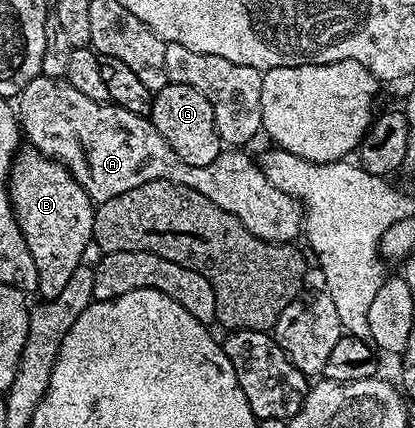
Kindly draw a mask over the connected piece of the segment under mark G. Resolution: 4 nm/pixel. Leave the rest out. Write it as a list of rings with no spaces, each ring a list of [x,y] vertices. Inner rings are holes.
[[[169,83],[154,94],[150,120],[158,135],[174,147],[174,155],[178,155],[182,163],[190,167],[206,167],[206,163],[214,163],[214,159],[218,159],[222,142],[214,123],[214,107],[202,91],[194,91],[194,87],[189,85]]]

